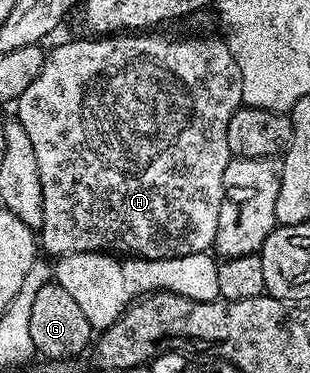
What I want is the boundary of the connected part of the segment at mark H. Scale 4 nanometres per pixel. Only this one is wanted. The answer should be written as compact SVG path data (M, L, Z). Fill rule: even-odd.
M119 33L114 37L87 37L63 43L46 52L41 73L17 101L17 122L29 133L33 153L37 153L37 169L43 194L43 226L41 247L54 257L103 251L120 257L168 259L189 253L210 252L217 233L217 213L221 213L223 178L233 158L229 149L229 117L243 103L241 69L233 61L226 42L219 39L170 39L159 33Z

